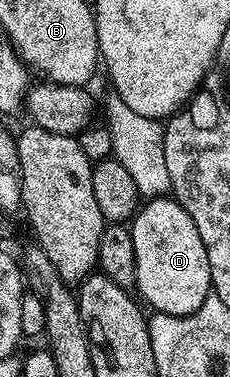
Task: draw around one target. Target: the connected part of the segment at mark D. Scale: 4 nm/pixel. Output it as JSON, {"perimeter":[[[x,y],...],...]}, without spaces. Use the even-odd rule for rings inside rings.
{"perimeter":[[[173,197],[151,198],[139,205],[129,227],[136,256],[134,286],[142,293],[141,301],[150,305],[151,311],[176,318],[195,314],[212,293],[212,287],[208,252],[196,224],[192,224],[192,216]]]}

